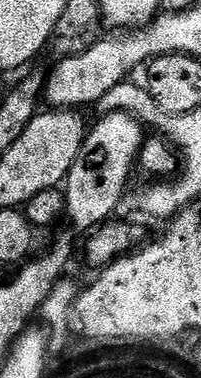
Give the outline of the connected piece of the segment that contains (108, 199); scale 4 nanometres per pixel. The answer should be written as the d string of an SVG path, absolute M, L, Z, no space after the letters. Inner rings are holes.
M111 110L104 116L104 120L90 125L65 181L66 215L71 215L72 222L86 230L94 230L116 215L115 207L127 188L131 167L136 167L145 143L144 125L136 117L122 110Z

